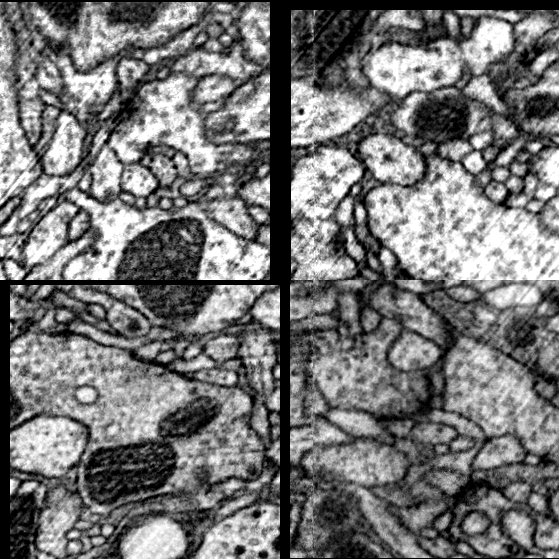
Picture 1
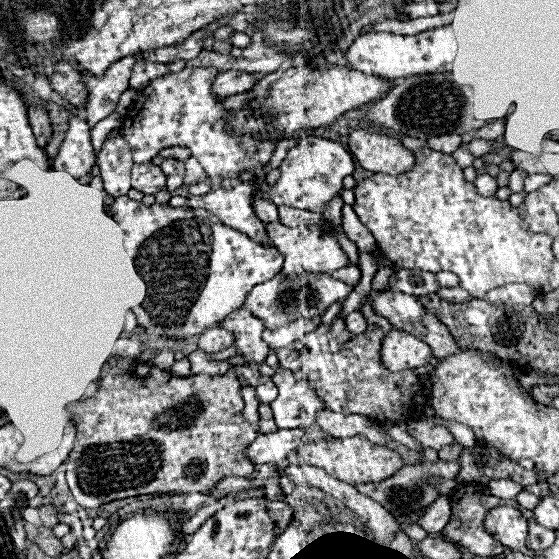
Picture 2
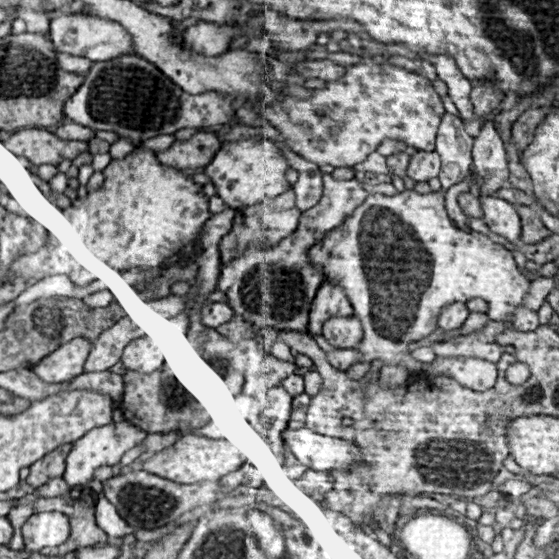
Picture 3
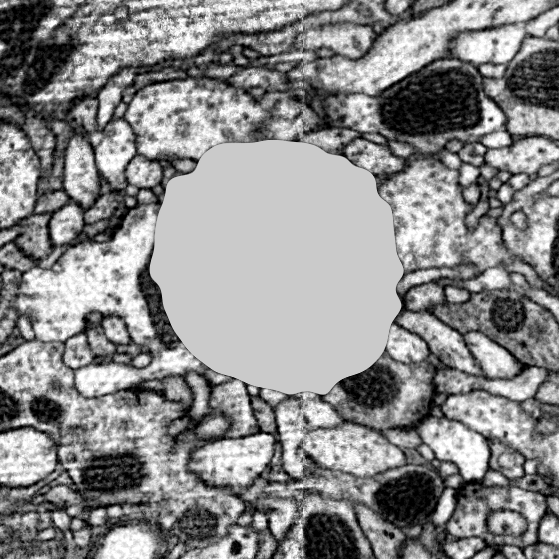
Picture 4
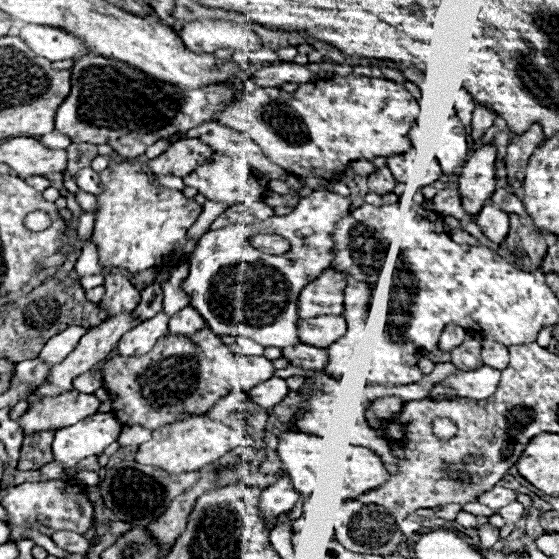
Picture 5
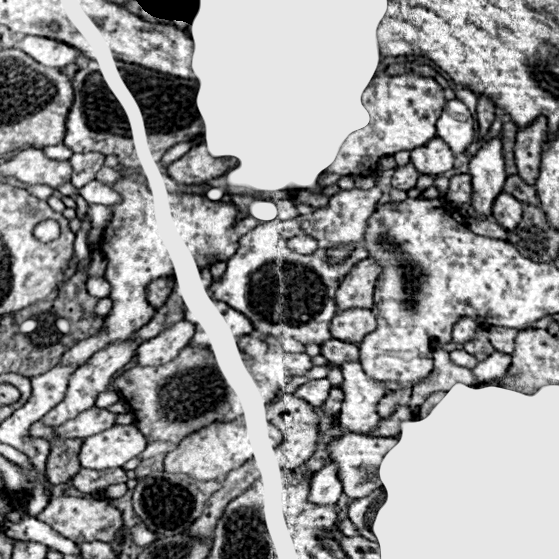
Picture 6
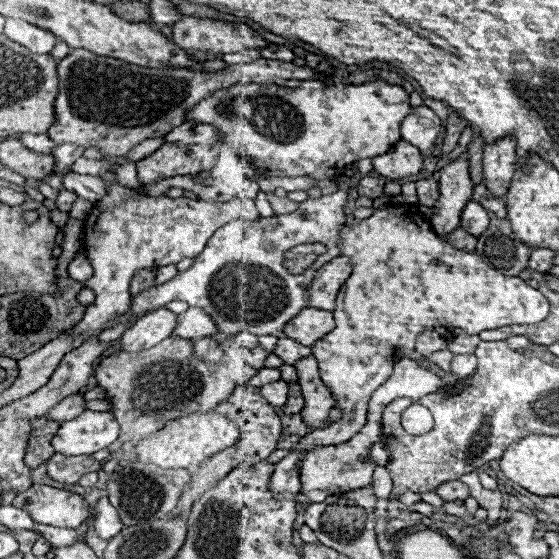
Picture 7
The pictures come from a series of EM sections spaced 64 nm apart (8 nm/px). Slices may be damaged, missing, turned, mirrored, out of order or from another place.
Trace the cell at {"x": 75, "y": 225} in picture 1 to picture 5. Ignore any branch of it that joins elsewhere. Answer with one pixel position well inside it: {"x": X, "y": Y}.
{"x": 447, "y": 202}

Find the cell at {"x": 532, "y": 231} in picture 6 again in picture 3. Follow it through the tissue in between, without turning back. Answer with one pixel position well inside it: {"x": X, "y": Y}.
{"x": 533, "y": 229}

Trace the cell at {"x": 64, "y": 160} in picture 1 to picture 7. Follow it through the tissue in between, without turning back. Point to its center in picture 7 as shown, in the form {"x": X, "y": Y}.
{"x": 456, "y": 189}

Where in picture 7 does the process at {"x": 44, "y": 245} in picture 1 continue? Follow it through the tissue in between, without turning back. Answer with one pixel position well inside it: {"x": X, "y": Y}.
{"x": 475, "y": 219}

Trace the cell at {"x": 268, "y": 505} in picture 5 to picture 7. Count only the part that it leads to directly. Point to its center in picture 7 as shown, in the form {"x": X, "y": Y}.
{"x": 405, "y": 280}

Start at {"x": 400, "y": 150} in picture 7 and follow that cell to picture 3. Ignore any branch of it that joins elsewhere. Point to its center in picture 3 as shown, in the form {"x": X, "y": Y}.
{"x": 424, "y": 166}

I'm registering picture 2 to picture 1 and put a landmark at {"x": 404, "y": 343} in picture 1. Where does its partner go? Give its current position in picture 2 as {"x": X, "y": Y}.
{"x": 394, "y": 344}

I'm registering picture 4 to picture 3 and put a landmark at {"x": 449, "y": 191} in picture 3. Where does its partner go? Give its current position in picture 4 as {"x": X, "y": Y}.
{"x": 119, "y": 200}

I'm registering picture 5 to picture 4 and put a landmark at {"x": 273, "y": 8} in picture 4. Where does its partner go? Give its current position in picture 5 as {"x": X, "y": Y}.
{"x": 273, "y": 5}

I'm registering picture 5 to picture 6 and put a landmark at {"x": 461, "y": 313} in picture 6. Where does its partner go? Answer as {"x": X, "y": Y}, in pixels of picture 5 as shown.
{"x": 448, "y": 326}

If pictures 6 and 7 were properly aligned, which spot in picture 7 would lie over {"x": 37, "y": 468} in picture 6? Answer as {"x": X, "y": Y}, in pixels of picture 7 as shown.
{"x": 12, "y": 453}

